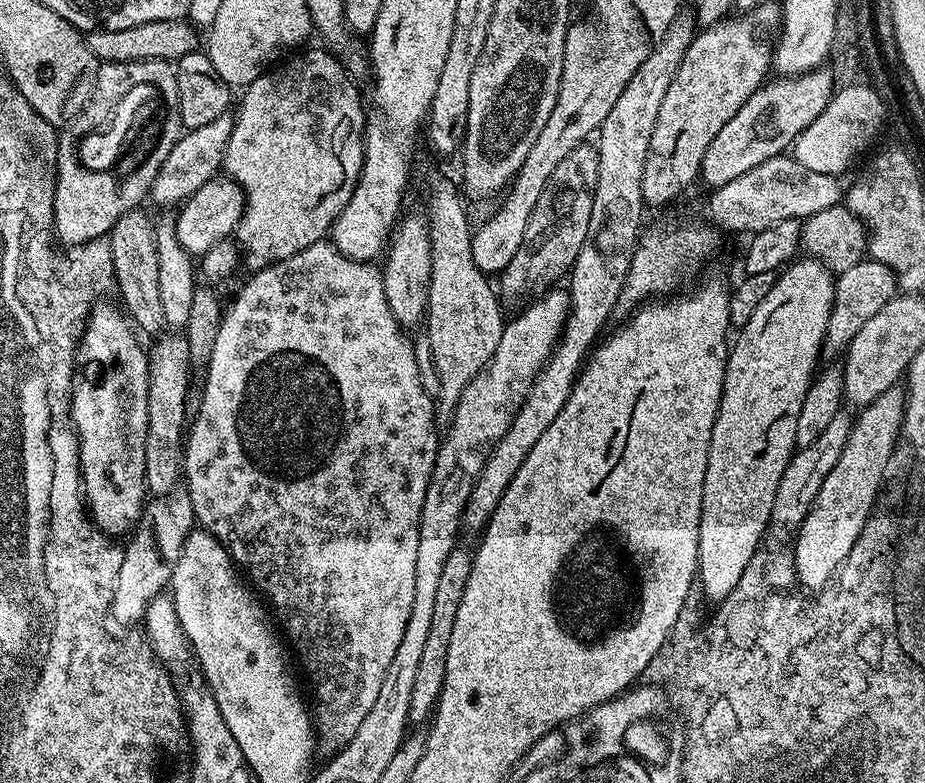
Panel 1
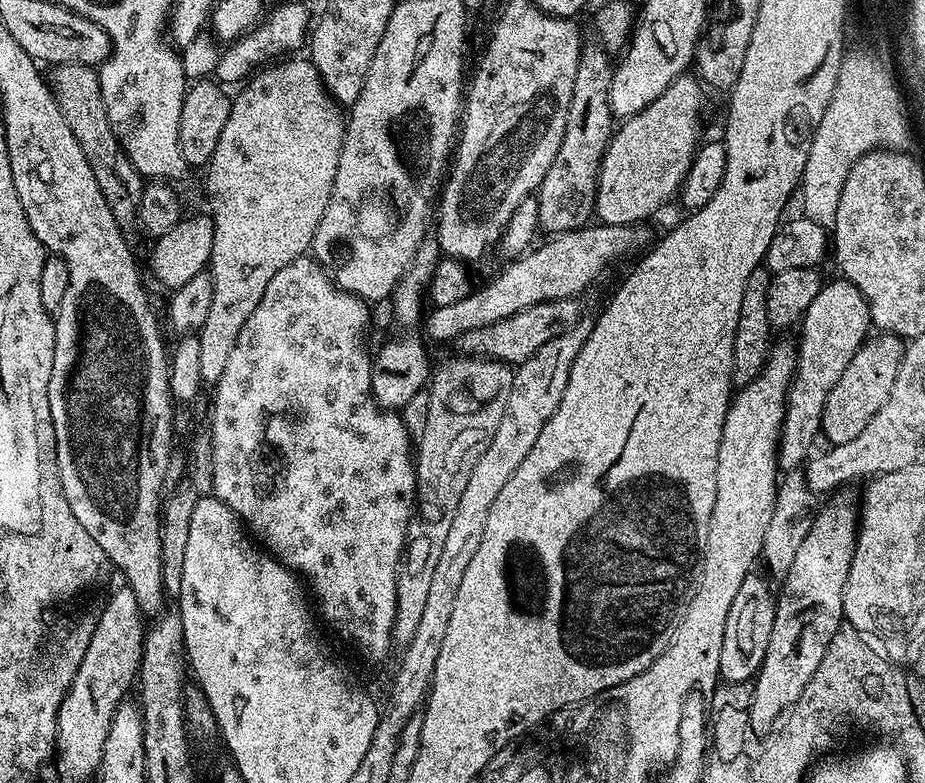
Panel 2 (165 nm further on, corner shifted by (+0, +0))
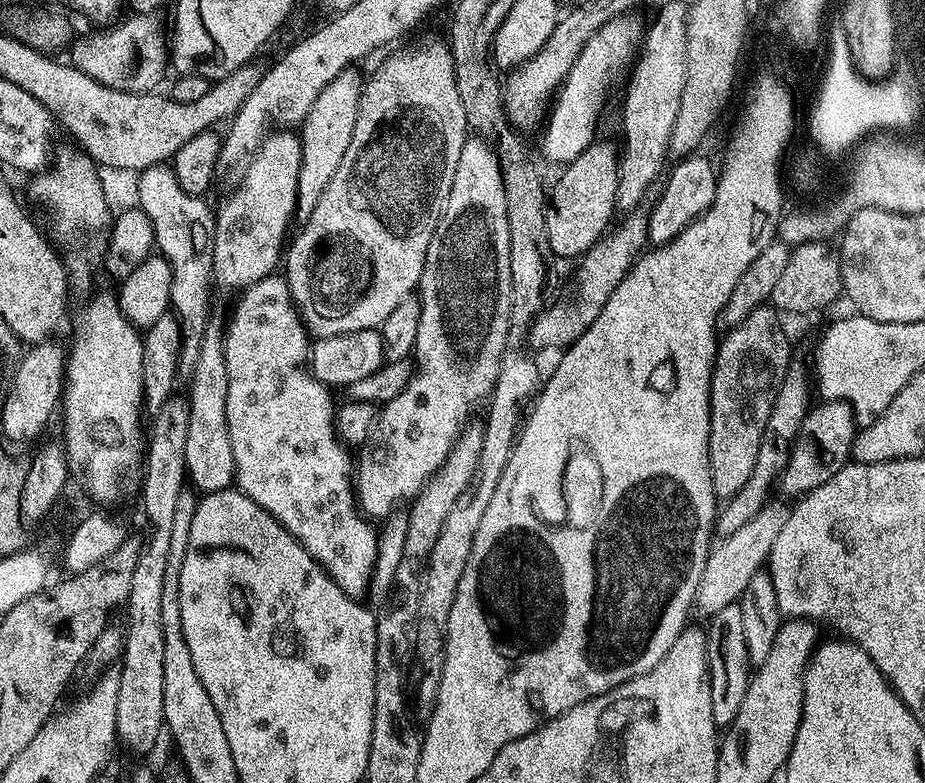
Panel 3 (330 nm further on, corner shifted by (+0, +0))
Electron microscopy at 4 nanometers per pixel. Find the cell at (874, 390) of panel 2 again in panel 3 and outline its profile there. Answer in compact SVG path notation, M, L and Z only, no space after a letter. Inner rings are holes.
M830 400L813 405L803 419L791 450L791 458L778 481L779 491L784 491L791 498L799 498L822 486L822 482L830 482L830 478L834 478L834 474L838 474L838 470L849 461L857 431L858 425L848 403Z

